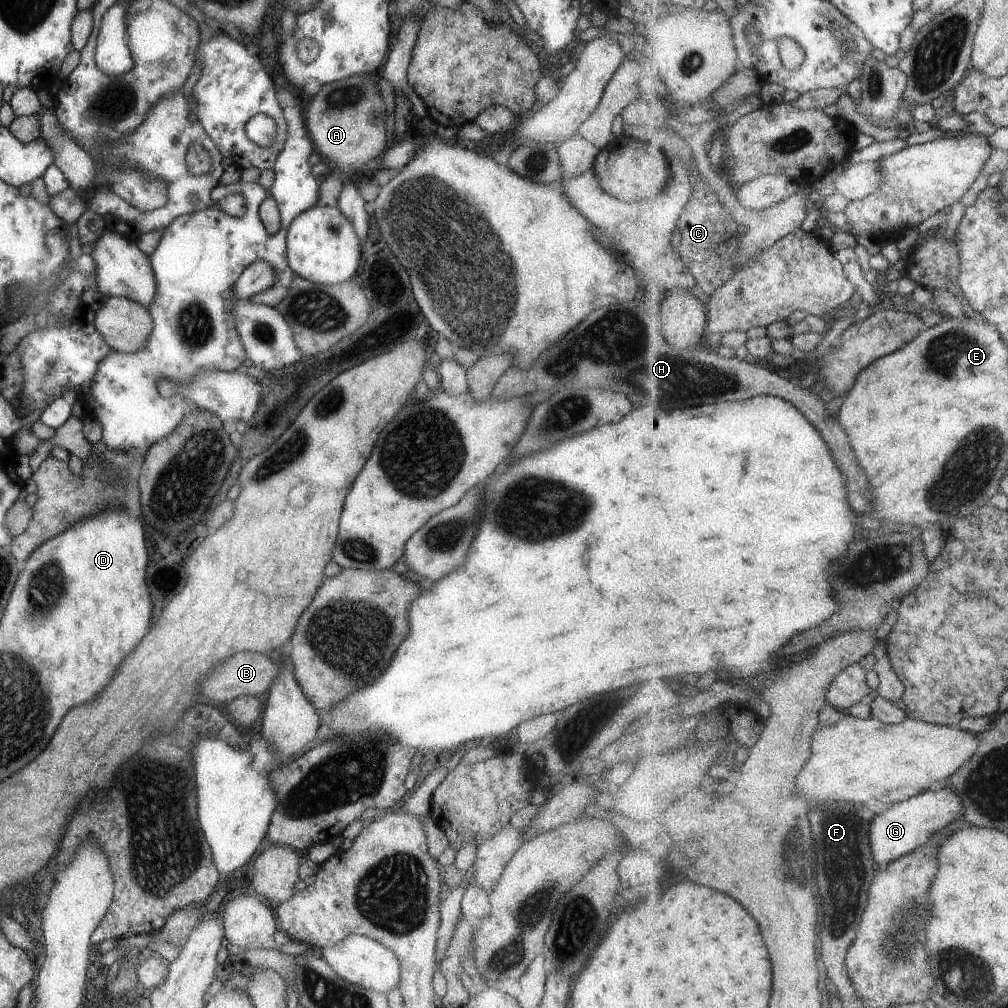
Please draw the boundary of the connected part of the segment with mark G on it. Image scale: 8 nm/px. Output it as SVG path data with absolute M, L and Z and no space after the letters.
M940 785L909 800L893 805L874 818L870 826L870 841L874 859L880 866L890 865L894 860L915 852L929 842L933 834L951 826L964 816L964 804L949 785Z

